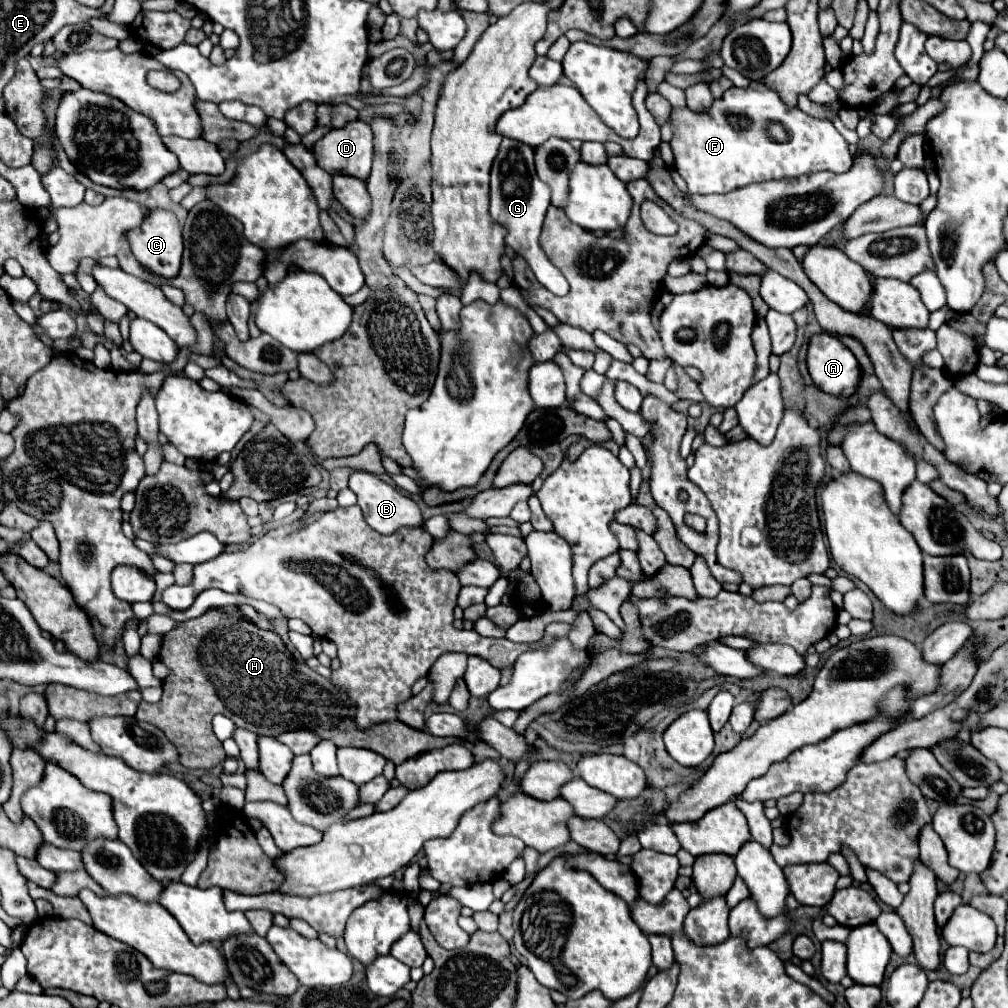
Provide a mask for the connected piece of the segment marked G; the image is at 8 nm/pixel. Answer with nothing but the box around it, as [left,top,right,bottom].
[491,138,569,296]

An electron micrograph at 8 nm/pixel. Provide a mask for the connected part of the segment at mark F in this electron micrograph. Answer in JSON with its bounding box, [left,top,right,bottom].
[669,82,853,194]

